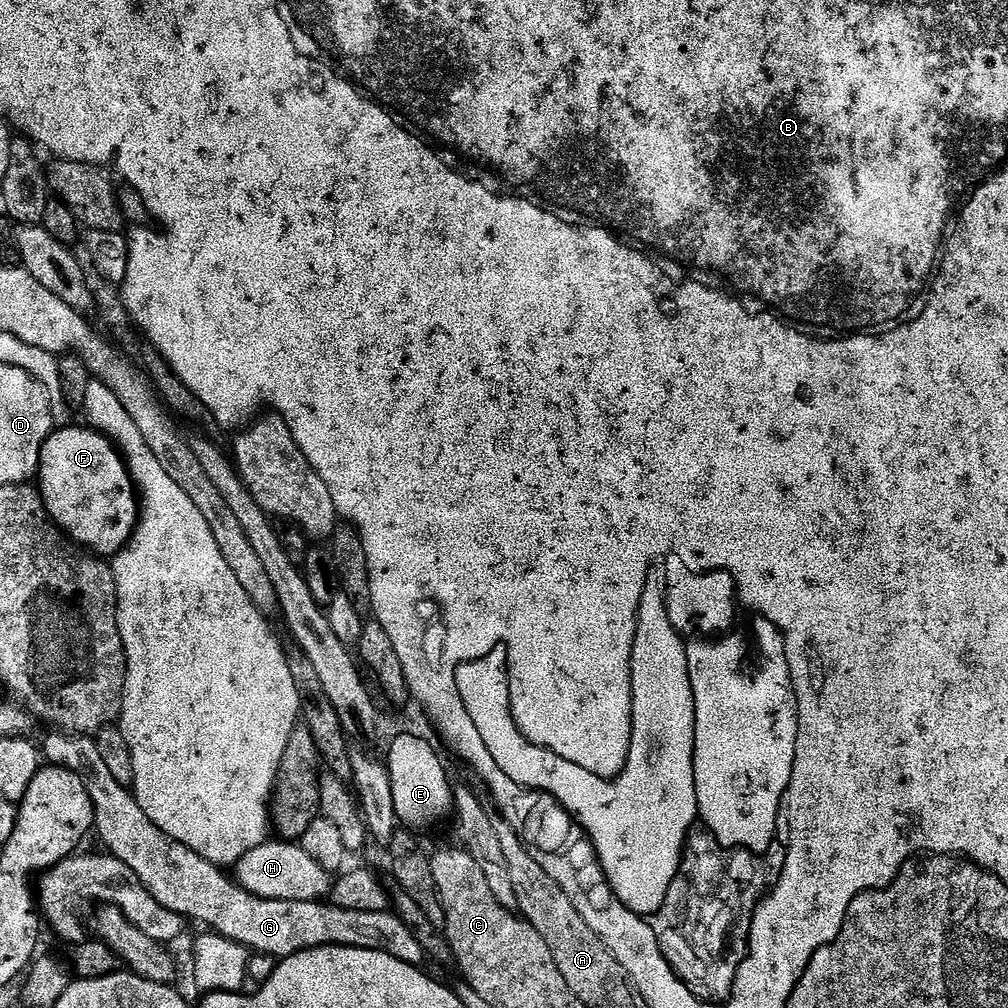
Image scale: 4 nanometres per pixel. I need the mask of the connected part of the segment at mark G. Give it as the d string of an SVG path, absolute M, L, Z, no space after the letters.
M48 734L42 743L42 756L49 765L68 768L82 778L92 803L94 831L107 855L121 860L137 876L166 910L183 916L185 921L197 920L215 935L224 936L253 953L283 958L302 950L342 946L385 952L407 964L417 966L425 963L426 957L418 938L410 934L395 912L374 910L342 910L342 906L331 902L286 902L278 898L258 898L237 884L223 867L210 863L202 854L194 854L190 846L174 842L138 806L135 796L127 787L114 782L113 775L102 762L98 746L91 735Z

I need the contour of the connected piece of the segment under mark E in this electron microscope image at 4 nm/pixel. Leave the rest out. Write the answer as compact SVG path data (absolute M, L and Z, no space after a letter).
M404 732L392 740L386 755L390 774L390 790L394 790L396 819L405 829L428 828L454 812L454 784L448 781L448 772L438 753L428 740Z

